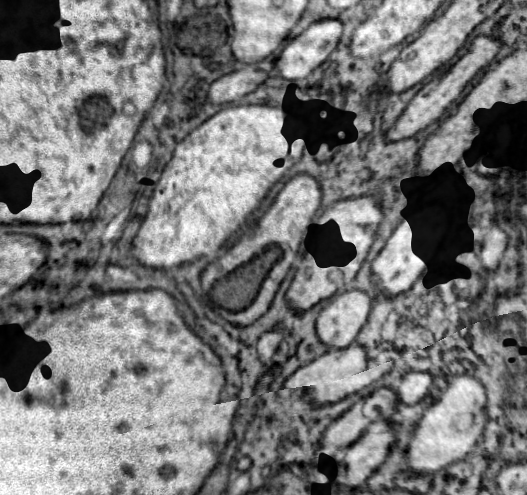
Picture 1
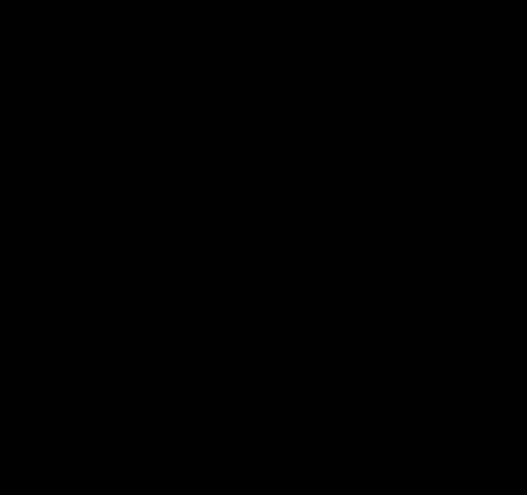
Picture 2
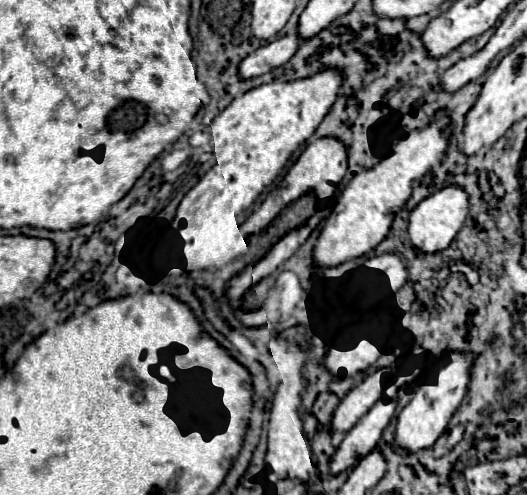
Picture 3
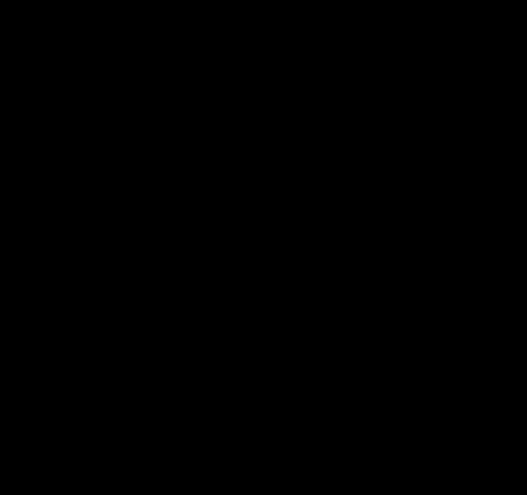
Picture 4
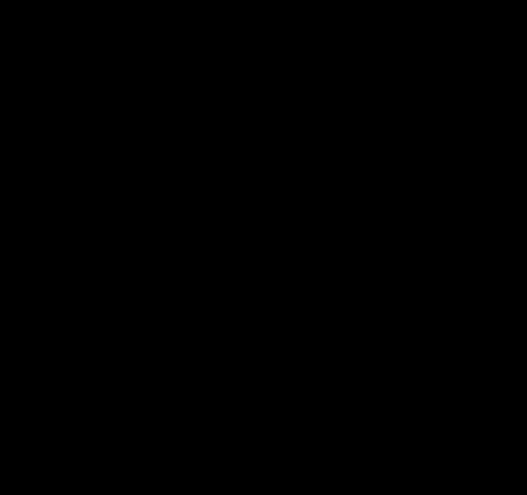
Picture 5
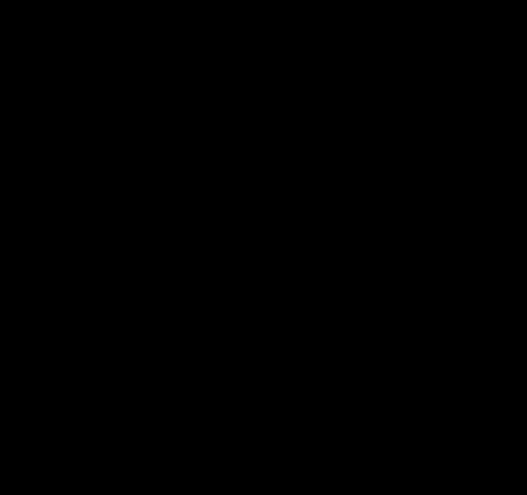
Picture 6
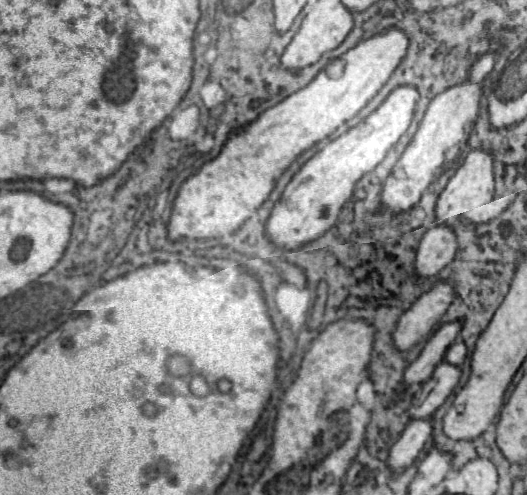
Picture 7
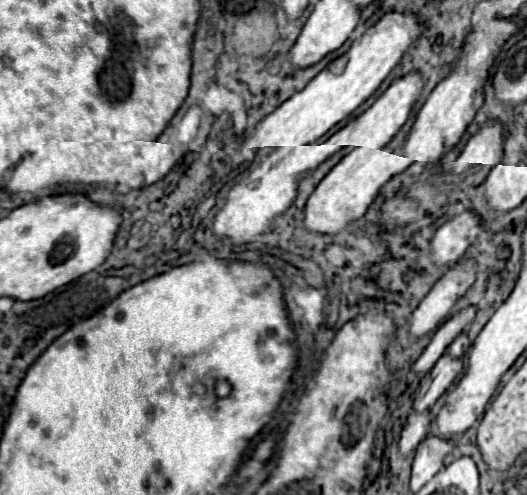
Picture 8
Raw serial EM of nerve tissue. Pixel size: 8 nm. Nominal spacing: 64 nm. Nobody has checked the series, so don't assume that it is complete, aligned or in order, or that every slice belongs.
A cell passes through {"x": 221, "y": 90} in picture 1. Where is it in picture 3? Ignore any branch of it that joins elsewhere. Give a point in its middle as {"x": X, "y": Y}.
{"x": 273, "y": 55}

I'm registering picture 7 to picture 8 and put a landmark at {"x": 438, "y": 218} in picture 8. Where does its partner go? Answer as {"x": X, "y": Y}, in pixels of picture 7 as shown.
{"x": 403, "y": 224}

